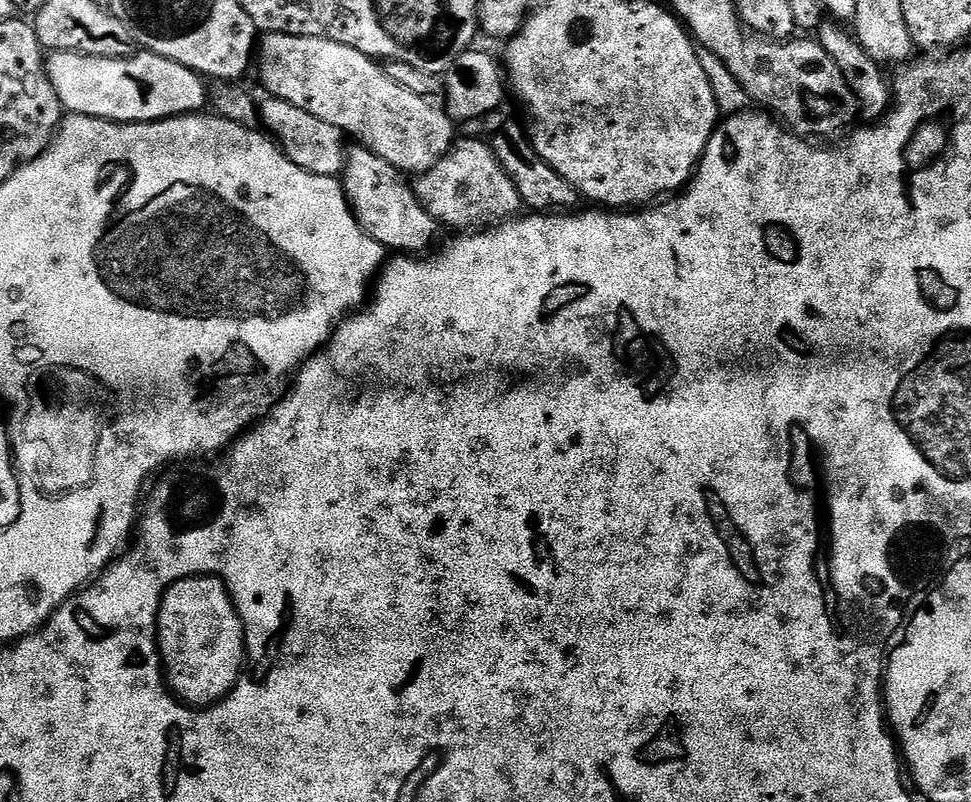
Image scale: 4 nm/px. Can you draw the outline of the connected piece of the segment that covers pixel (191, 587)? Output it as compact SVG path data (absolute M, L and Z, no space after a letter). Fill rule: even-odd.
M216 576L180 579L164 592L157 640L166 682L183 703L209 707L224 699L241 677L247 649L244 624L228 588Z

